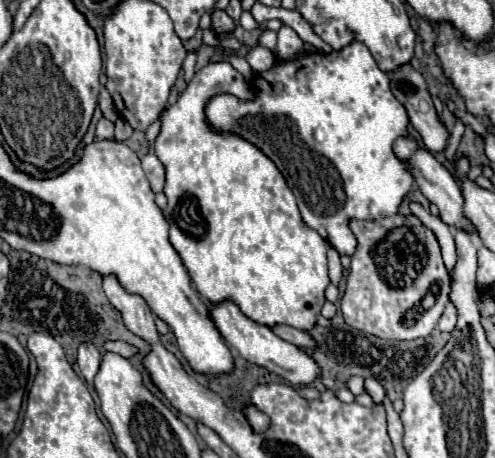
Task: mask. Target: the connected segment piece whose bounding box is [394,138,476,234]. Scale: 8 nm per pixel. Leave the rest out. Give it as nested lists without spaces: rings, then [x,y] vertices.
[[[398,138],[394,142],[394,152],[406,160],[410,166],[412,166],[412,174],[422,190],[422,194],[438,206],[440,210],[440,220],[452,228],[458,228],[458,230],[464,230],[464,232],[476,232],[476,226],[472,226],[472,222],[468,220],[468,216],[464,214],[464,194],[462,194],[462,188],[456,184],[456,180],[450,176],[450,172],[428,152],[428,150],[422,150],[416,146],[416,142],[412,138]]]

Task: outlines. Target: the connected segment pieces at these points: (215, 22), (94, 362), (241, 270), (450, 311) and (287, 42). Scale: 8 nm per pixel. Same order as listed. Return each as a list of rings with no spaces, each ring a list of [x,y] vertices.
[[[218,10],[218,12],[214,12],[214,16],[212,16],[212,28],[214,28],[218,34],[230,32],[230,30],[234,28],[234,22],[226,16],[224,10]]]
[[[82,344],[78,348],[78,366],[88,384],[94,382],[94,376],[100,370],[100,358],[102,358],[100,348],[96,348],[94,344]]]
[[[210,62],[194,74],[176,104],[162,114],[162,130],[154,142],[154,152],[166,166],[164,194],[168,206],[164,216],[170,224],[170,242],[180,254],[198,294],[208,304],[234,302],[250,320],[274,328],[286,324],[298,330],[312,330],[322,306],[326,304],[324,290],[328,278],[328,244],[308,226],[304,226],[296,198],[286,186],[284,176],[256,146],[236,134],[212,132],[204,118],[204,104],[220,92],[230,92],[240,98],[252,98],[250,84],[228,62]]]
[[[448,304],[440,322],[438,322],[438,330],[440,332],[452,332],[454,326],[456,326],[456,308],[452,304]]]
[[[282,24],[282,28],[276,34],[278,34],[276,56],[280,60],[296,60],[304,54],[304,42],[300,40],[300,36],[290,26]]]

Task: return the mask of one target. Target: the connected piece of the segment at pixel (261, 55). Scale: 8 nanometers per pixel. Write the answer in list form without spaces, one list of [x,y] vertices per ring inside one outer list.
[[[254,46],[252,50],[248,50],[248,54],[246,54],[246,60],[248,60],[248,64],[252,66],[252,70],[254,72],[264,72],[264,70],[268,70],[272,64],[274,64],[274,52],[270,50],[270,48],[266,48],[266,46]]]

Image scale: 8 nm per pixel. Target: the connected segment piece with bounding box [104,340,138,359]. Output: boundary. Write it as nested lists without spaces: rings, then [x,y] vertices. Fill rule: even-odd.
[[[118,340],[118,341],[106,341],[104,343],[104,347],[106,350],[118,353],[121,356],[130,359],[133,357],[133,355],[138,351],[134,346]]]

